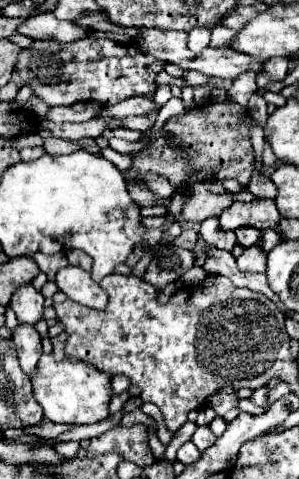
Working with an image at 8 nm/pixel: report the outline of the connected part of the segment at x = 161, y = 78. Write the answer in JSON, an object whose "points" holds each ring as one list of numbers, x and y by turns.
{"points":[[161,71,156,78,157,87,160,85,170,85,170,86,177,86,179,88,182,88,187,83,183,81,181,78,174,78,170,76,166,71]]}

